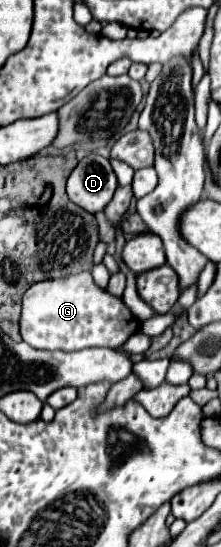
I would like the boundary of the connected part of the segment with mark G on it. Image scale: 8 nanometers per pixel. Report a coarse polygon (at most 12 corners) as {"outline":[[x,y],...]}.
{"outline":[[90,271],[34,283],[34,349],[122,347],[140,329]]}

